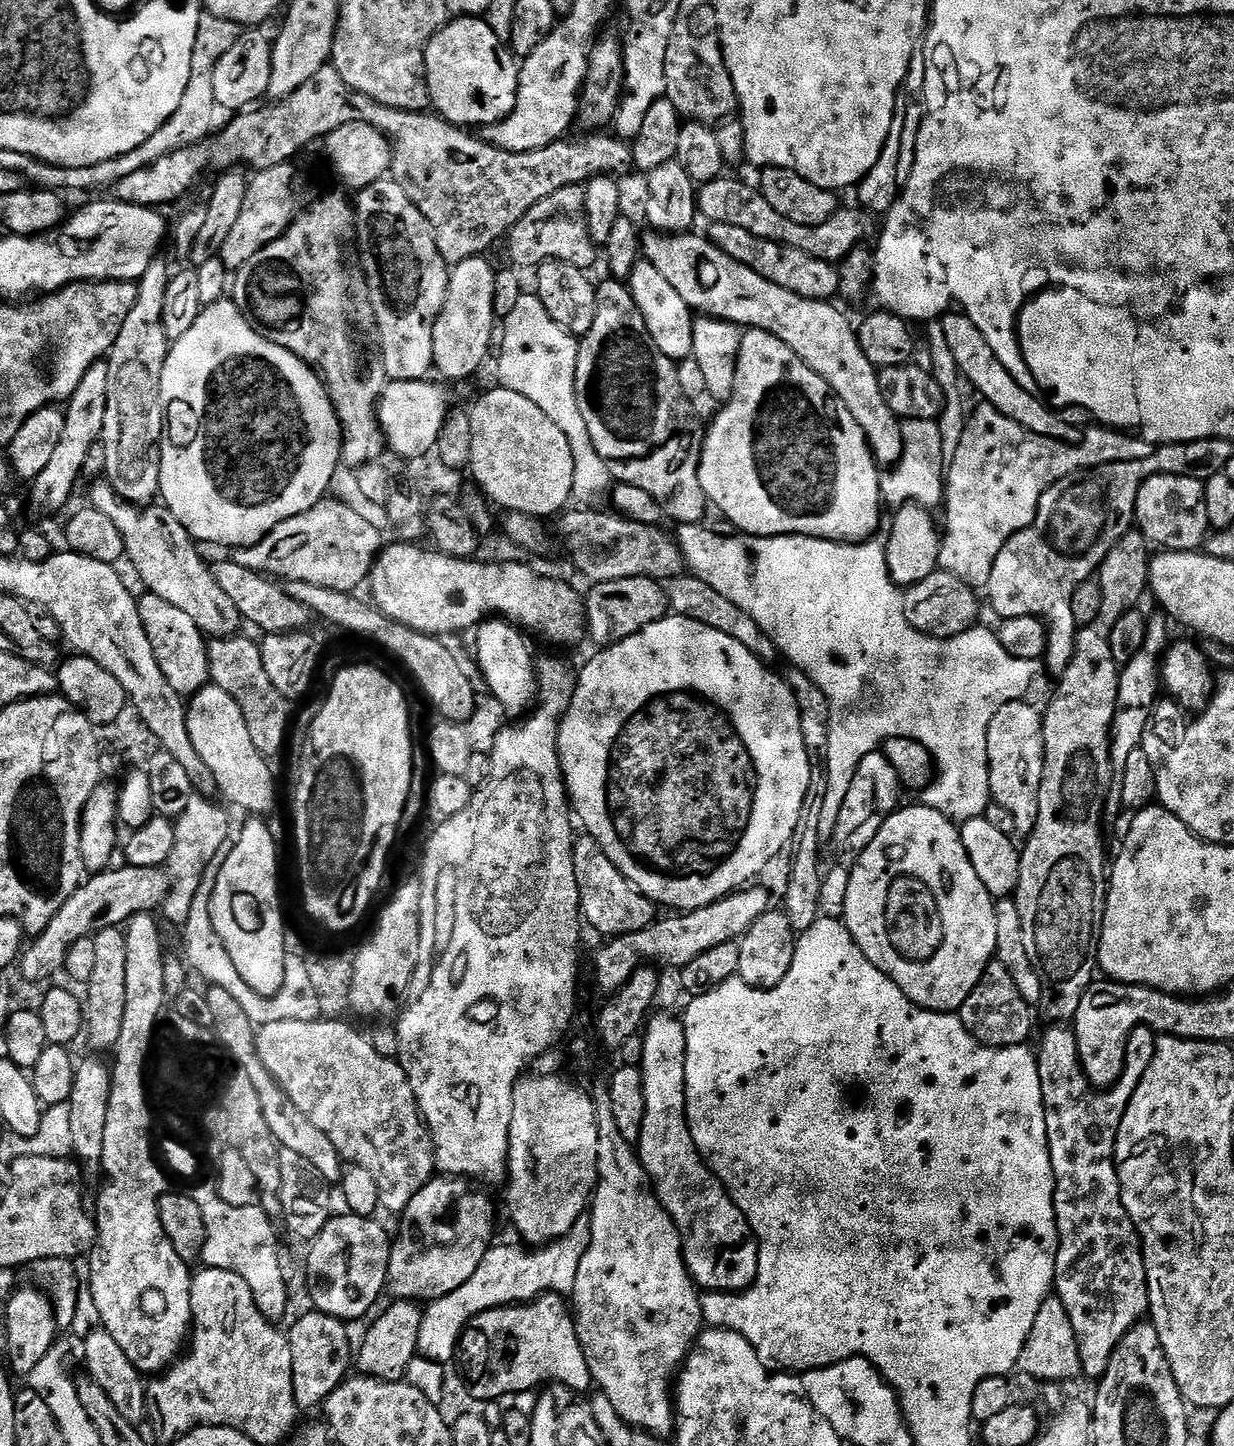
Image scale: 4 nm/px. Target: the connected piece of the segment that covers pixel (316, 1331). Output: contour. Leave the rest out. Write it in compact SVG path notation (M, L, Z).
M309 1310L305 1316L296 1320L286 1335L292 1355L292 1377L294 1378L294 1398L297 1409L319 1409L326 1397L339 1384L343 1384L349 1375L348 1367L354 1364L354 1340L348 1337L349 1325L337 1316L328 1316L325 1312Z

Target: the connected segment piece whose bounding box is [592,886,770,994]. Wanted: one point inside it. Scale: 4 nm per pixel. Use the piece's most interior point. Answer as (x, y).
(676, 941)

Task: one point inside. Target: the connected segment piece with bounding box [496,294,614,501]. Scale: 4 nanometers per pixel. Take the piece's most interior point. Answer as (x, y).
(537, 359)

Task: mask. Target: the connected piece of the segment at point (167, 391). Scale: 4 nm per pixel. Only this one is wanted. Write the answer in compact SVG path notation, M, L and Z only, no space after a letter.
M231 299L207 305L194 326L169 347L160 375L160 402L164 406L164 433L158 496L163 507L172 511L201 545L249 548L262 542L286 518L310 510L329 495L334 470L342 464L342 433L324 383L312 365L262 338Z

